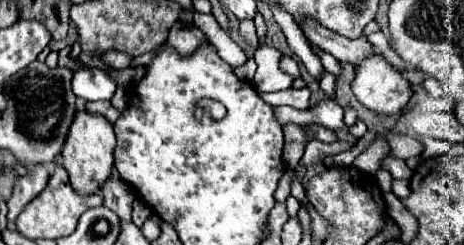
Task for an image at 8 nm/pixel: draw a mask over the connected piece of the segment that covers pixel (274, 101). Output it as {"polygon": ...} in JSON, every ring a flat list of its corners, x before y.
{"polygon":[[284,89,284,91,276,91,276,93,260,93,262,99,266,99,270,105,278,107,278,105,290,105,290,107,298,107,298,109,308,109,310,103,310,91,304,89]]}

